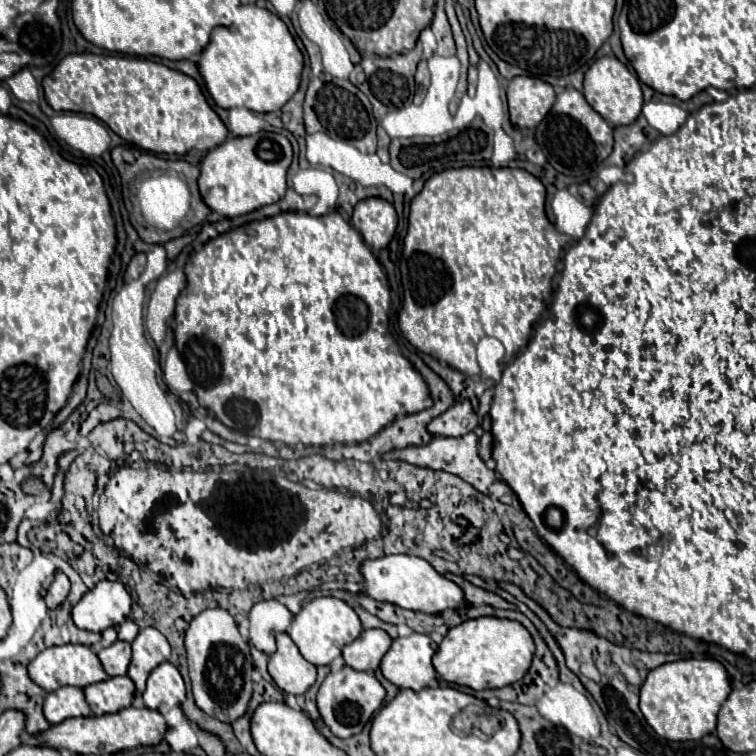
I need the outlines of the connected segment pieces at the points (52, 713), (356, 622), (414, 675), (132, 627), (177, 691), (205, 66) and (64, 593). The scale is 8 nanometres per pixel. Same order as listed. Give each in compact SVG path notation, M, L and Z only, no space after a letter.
M60 687L46 695L44 717L54 725L68 717L90 717L90 707L80 687Z
M318 597L306 603L302 611L292 619L288 635L300 649L302 657L318 667L318 665L328 665L332 659L336 659L342 653L344 645L352 643L360 635L360 631L362 623L348 603L336 597Z
M410 633L408 637L398 637L382 657L382 675L400 689L420 691L436 679L430 661L436 649L438 645L428 635Z
M126 619L124 623L118 625L118 639L120 641L132 641L138 635L138 625L130 619Z
M170 661L160 663L150 673L142 699L148 709L160 711L162 715L178 707L186 699L186 685L180 671Z
M254 3L242 7L238 23L212 31L210 43L202 49L198 61L204 85L218 107L244 107L256 113L278 111L298 91L302 67L304 57L288 25Z
M56 573L54 575L54 581L50 583L50 587L48 587L48 591L46 591L46 597L44 597L44 601L46 601L46 605L50 607L50 609L54 609L54 607L58 607L66 597L68 597L68 593L70 593L70 581L68 581L68 577L64 575L64 573Z

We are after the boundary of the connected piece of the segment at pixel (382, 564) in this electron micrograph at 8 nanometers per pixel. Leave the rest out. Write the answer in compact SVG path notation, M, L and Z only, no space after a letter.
M384 555L378 559L366 559L360 563L360 573L364 577L364 593L376 601L394 603L402 609L422 611L422 613L442 613L446 609L456 609L464 599L462 589L440 575L428 561L412 555Z

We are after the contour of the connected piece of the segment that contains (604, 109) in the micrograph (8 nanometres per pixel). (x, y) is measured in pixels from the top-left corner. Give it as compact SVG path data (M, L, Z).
M598 57L584 75L584 97L612 125L630 125L642 111L642 89L636 75L616 57Z

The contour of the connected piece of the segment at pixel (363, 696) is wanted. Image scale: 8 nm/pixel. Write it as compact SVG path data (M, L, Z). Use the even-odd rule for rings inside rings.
M342 667L336 673L330 673L316 695L316 703L318 703L318 711L324 719L324 723L330 727L330 731L340 737L352 737L356 733L360 733L364 729L364 725L370 721L370 717L380 709L382 701L384 701L384 687L378 683L378 679L374 677L374 673L364 673L364 671L354 671L352 667Z

